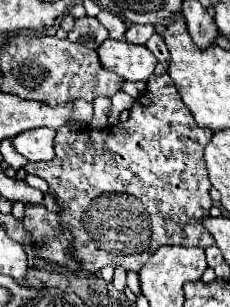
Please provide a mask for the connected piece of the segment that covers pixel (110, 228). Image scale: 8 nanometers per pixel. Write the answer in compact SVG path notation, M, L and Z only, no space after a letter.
M164 71L162 75L150 75L148 83L146 83L146 93L142 97L138 97L130 109L130 119L124 123L116 123L116 125L108 125L104 129L78 129L72 131L68 127L62 127L56 131L56 157L52 161L38 161L38 163L26 163L24 171L28 175L36 175L42 177L50 187L48 187L48 195L54 197L60 205L60 209L56 211L60 215L60 227L70 231L72 235L72 255L74 261L78 261L82 265L84 271L88 273L98 273L100 269L104 269L106 265L112 267L122 267L124 271L132 271L138 273L142 269L142 265L154 255L154 251L162 245L182 245L182 241L186 241L186 247L210 247L214 245L214 237L204 229L202 221L210 215L210 207L212 207L212 199L210 199L210 179L208 179L208 169L206 169L206 161L204 161L204 149L208 145L208 141L212 139L210 129L202 129L196 125L190 109L186 109L178 89L174 87L174 81L170 79L168 71Z

